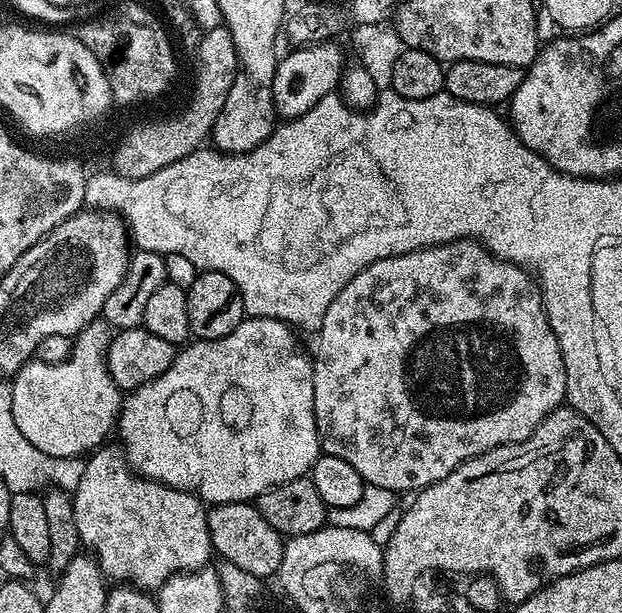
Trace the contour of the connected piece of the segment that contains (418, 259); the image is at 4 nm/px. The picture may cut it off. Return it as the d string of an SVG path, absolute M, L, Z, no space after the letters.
M473 238L453 240L447 244L437 244L372 262L372 266L360 270L360 274L356 274L356 278L352 278L352 282L348 282L348 286L344 286L336 298L332 298L332 306L328 306L323 314L316 336L318 353L312 356L312 390L321 451L327 456L344 458L344 462L356 466L356 474L360 474L363 485L382 486L397 494L417 494L423 488L448 478L452 470L488 450L524 442L536 430L536 426L548 418L548 414L563 407L566 398L564 358L560 342L556 334L552 334L552 326L546 317L546 308L542 305L542 289L537 279L527 269L493 256Z

